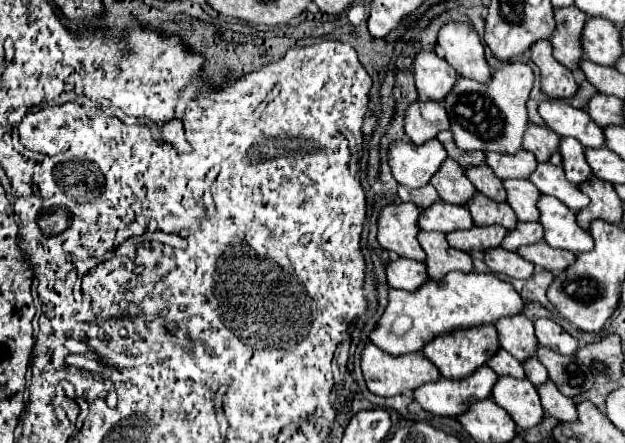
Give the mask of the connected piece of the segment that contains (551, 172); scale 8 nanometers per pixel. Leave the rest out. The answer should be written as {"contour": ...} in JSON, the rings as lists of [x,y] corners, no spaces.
{"contour":[[[550,162],[538,164],[538,168],[528,178],[542,194],[558,198],[562,204],[566,204],[570,210],[578,212],[580,208],[588,206],[588,196],[580,194],[580,190],[570,184],[564,176],[564,170],[560,166],[552,166]]]}

